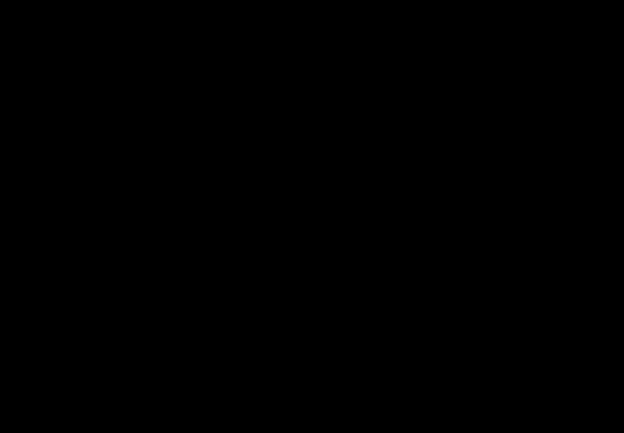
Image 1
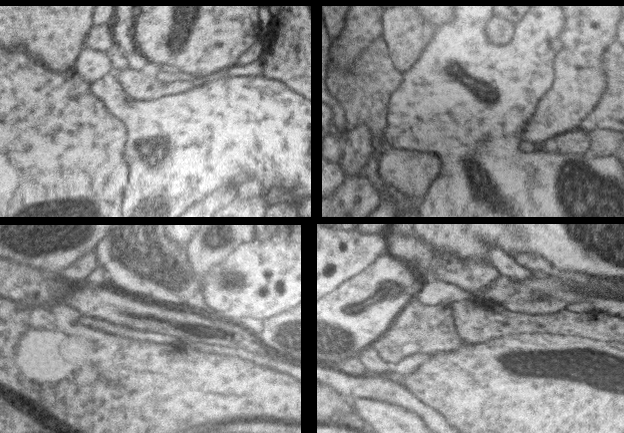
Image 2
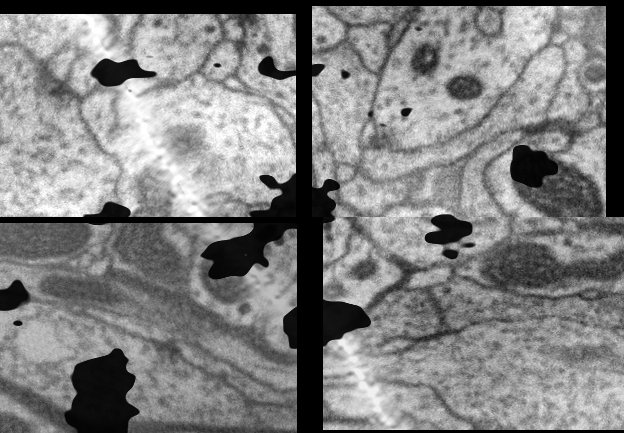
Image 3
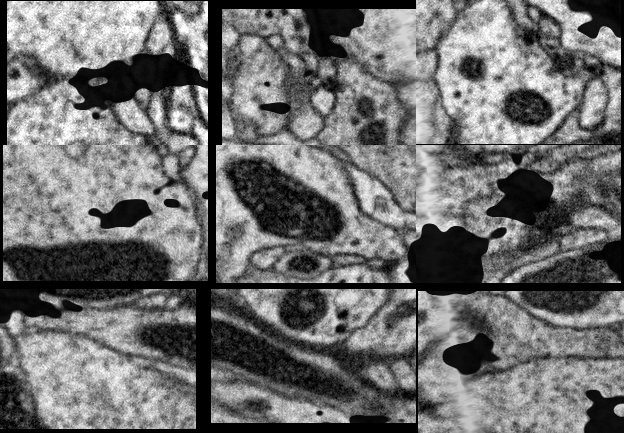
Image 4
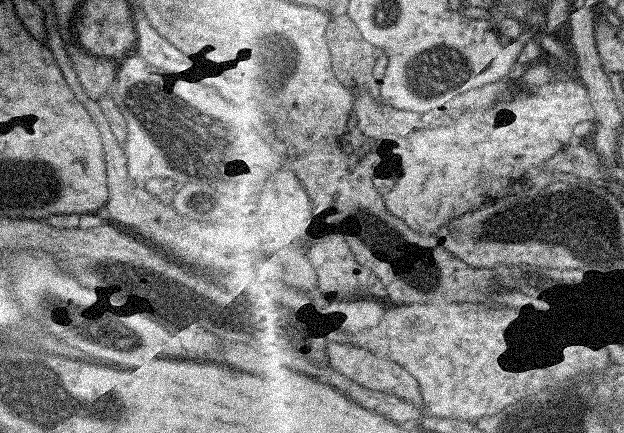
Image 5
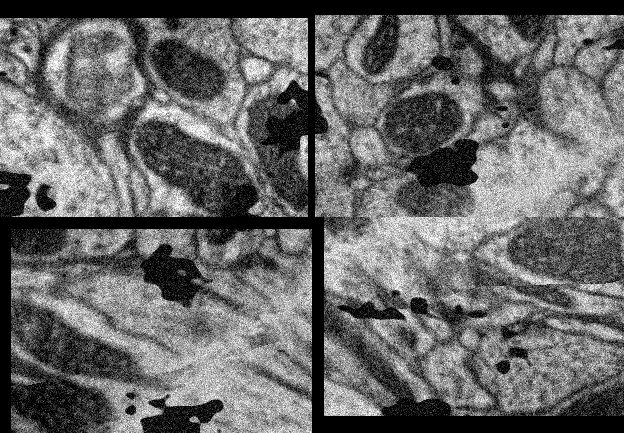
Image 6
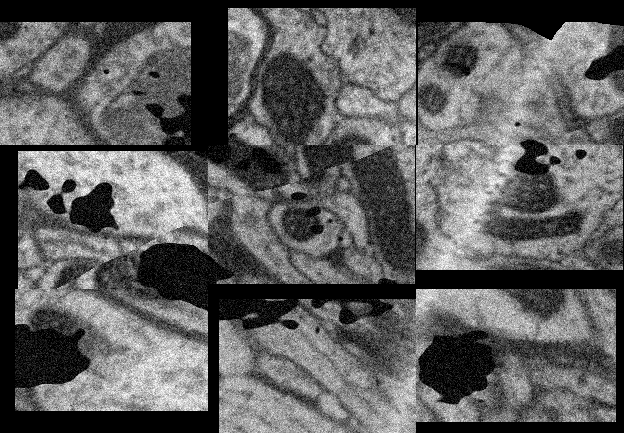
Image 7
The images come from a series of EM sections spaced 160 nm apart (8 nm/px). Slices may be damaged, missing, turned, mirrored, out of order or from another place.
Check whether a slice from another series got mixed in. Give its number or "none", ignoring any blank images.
none

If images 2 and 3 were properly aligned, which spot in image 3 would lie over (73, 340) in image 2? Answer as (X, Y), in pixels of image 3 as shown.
(75, 332)

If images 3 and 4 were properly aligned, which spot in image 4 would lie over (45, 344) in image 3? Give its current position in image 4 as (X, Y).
(108, 402)

